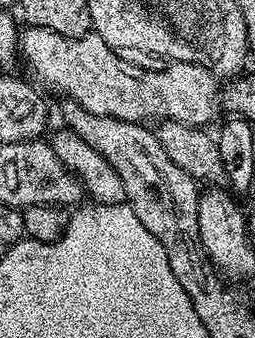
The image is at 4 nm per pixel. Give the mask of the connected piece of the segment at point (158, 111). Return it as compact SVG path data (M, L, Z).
M28 26L20 36L20 54L22 62L33 74L31 77L45 91L65 94L65 99L77 102L86 108L86 112L94 112L94 116L110 116L141 124L178 120L187 126L208 128L212 121L217 121L216 114L221 113L222 86L216 83L219 82L217 75L189 62L169 61L161 65L164 66L161 70L135 66L95 32L80 38L67 38L58 32L50 32L50 28Z

